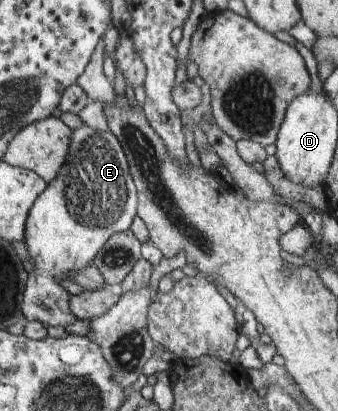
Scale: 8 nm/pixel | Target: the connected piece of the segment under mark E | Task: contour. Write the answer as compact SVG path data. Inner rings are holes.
M82 125L75 129L70 142L69 153L58 175L49 183L46 192L34 202L26 222L24 242L34 261L35 270L29 274L25 299L23 299L23 315L26 321L40 321L44 326L63 326L72 330L77 317L71 315L69 295L61 285L59 277L67 277L69 271L89 267L101 247L118 232L125 232L135 225L135 217L139 217L139 193L131 174L130 161L126 149L113 133Z

